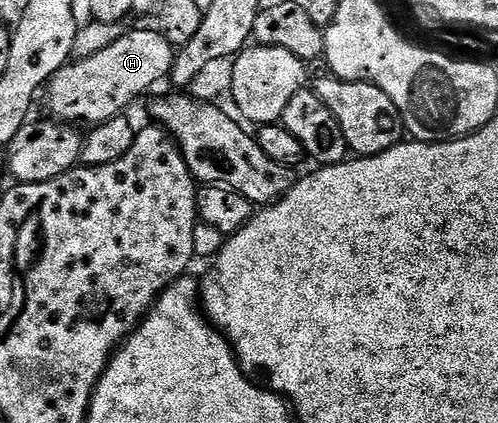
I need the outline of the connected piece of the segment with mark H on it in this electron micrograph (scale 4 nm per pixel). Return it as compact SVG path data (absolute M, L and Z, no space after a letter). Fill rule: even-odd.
M148 28L125 31L113 44L106 46L106 50L98 50L98 54L90 58L73 59L52 76L46 85L48 108L52 111L49 113L61 122L79 122L84 126L106 122L118 115L116 107L120 100L128 104L150 91L159 80L167 81L173 59L174 46L160 31L152 29L151 32ZM100 92L108 108L100 108Z

